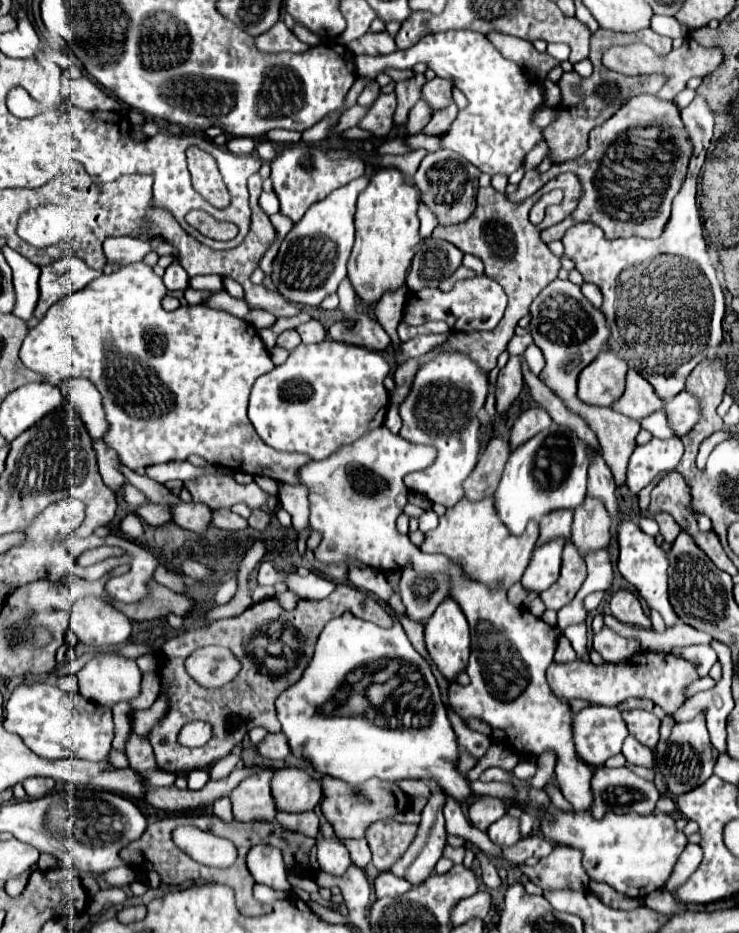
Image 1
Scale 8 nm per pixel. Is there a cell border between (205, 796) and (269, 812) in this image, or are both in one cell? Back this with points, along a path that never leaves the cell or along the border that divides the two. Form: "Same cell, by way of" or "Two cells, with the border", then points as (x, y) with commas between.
Two cells, with the border (230, 794), (247, 776), (250, 776), (253, 772), (256, 772), (258, 770), (258, 767)

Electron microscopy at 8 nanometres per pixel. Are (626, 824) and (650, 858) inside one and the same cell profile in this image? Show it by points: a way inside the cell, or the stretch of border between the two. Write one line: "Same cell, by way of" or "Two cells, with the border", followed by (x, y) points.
Same cell, by way of (642, 856)

